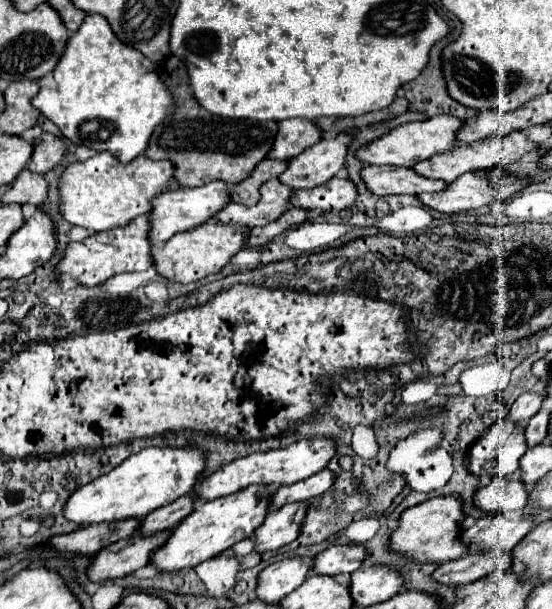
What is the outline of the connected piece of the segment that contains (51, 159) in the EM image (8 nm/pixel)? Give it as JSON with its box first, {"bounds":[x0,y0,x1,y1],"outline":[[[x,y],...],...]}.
{"bounds":[29,134,67,174],"outline":[[[43,134],[43,142],[35,144],[35,152],[31,156],[29,170],[45,174],[53,170],[55,166],[59,166],[65,154],[67,154],[67,144],[63,138],[53,136],[53,134]]]}

